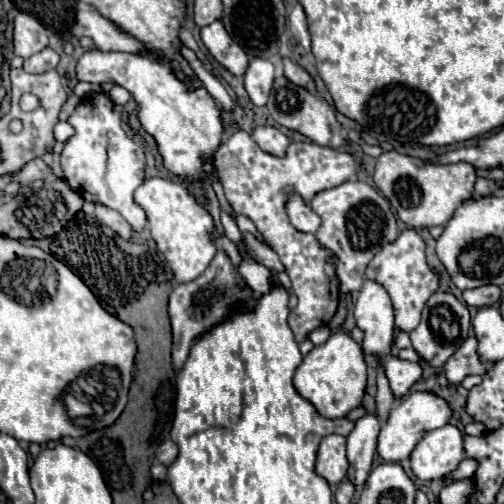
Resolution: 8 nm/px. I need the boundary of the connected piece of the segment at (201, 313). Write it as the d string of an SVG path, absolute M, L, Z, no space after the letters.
M218 249L214 261L210 267L196 277L194 281L188 283L178 283L172 289L170 295L170 321L172 321L172 335L174 335L174 345L172 345L172 365L176 371L182 369L184 361L188 359L188 353L192 345L208 331L212 331L216 325L224 323L228 317L234 313L248 313L256 307L258 295L246 285L246 281L240 277L238 269L232 265L230 257Z

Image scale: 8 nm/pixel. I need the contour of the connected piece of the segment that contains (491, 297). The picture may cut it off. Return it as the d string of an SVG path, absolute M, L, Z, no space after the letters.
M482 285L476 289L464 291L464 301L472 307L486 307L500 299L500 287L498 285Z

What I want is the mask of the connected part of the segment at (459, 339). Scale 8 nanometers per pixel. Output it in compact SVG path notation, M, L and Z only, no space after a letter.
M436 291L424 305L422 311L422 321L416 329L410 331L410 339L412 339L412 347L418 351L418 355L428 361L434 367L442 367L444 361L448 361L448 357L466 341L470 331L470 313L468 307L458 301L452 293L444 293L444 291Z

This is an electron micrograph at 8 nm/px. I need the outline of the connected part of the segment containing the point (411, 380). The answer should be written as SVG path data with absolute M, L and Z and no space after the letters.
M392 355L386 363L386 375L390 379L394 397L402 397L422 377L422 367L420 367L420 363L404 361L398 355Z

